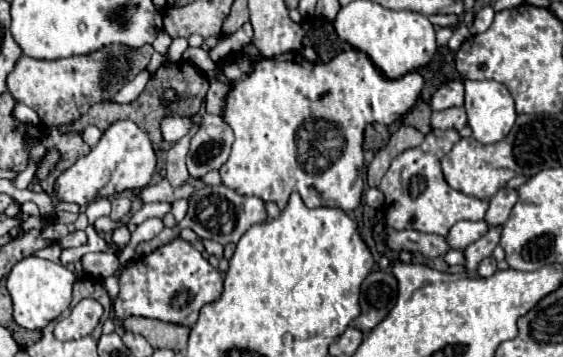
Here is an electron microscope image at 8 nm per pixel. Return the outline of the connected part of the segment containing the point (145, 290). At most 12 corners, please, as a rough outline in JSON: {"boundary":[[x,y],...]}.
{"boundary":[[175,239],[119,275],[119,319],[191,327],[223,277]]}

